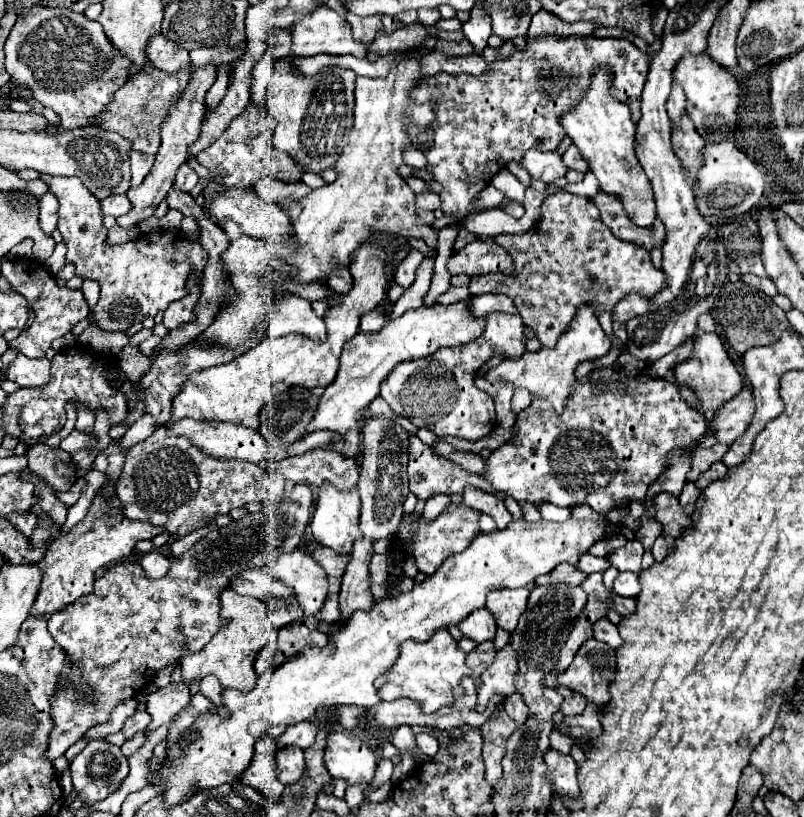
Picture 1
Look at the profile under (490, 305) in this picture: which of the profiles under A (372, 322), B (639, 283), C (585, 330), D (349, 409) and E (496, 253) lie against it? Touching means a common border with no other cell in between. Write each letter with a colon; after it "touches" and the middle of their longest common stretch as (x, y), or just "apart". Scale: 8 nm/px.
A: apart
B: touches (501, 293)
C: apart
D: touches (471, 314)
E: apart

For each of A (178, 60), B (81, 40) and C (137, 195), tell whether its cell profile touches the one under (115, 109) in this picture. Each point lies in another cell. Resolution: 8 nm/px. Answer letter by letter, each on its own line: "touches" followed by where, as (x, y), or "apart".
A: touches (164, 69)
B: touches (112, 101)
C: touches (169, 109)

